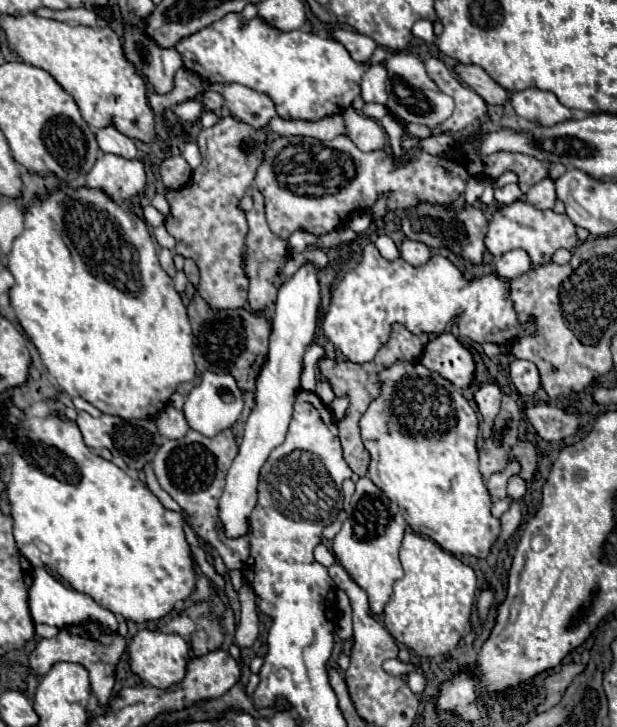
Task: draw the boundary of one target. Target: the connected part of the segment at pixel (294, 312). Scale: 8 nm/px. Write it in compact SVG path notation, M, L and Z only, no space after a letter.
M312 265L300 267L278 291L276 313L272 319L272 335L270 335L270 351L266 363L256 381L254 393L254 409L248 415L244 425L244 439L240 445L240 453L234 459L232 467L226 475L226 487L220 499L220 519L228 537L240 537L248 529L248 517L256 505L256 487L258 473L278 445L284 443L296 395L300 391L300 375L304 369L304 351L314 339L316 323L318 323L318 305L320 305L320 287L316 269Z

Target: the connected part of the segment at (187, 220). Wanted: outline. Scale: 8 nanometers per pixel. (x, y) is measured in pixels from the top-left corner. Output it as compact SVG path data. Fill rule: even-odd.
M230 115L222 117L214 127L202 129L202 135L206 137L202 165L192 173L186 187L166 189L170 213L164 225L176 239L174 253L194 259L198 265L200 297L212 309L242 309L248 297L248 279L242 271L248 223L238 203L252 187L256 171L264 161L264 151L270 147L270 139L264 129L254 129Z

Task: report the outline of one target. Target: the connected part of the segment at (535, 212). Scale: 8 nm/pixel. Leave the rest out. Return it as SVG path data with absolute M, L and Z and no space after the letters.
M514 201L512 205L500 207L494 213L484 243L492 255L504 255L512 249L524 249L528 251L534 265L544 265L544 263L550 263L554 251L558 251L560 247L574 249L578 243L578 237L576 237L576 227L568 215L558 215L554 211L540 211L530 203Z

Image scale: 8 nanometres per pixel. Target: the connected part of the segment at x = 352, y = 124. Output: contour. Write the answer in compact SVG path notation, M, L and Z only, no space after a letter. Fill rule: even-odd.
M348 107L342 113L346 125L348 125L348 137L362 149L362 151L376 151L384 149L386 145L386 133L384 129L370 117L358 115L352 107Z

